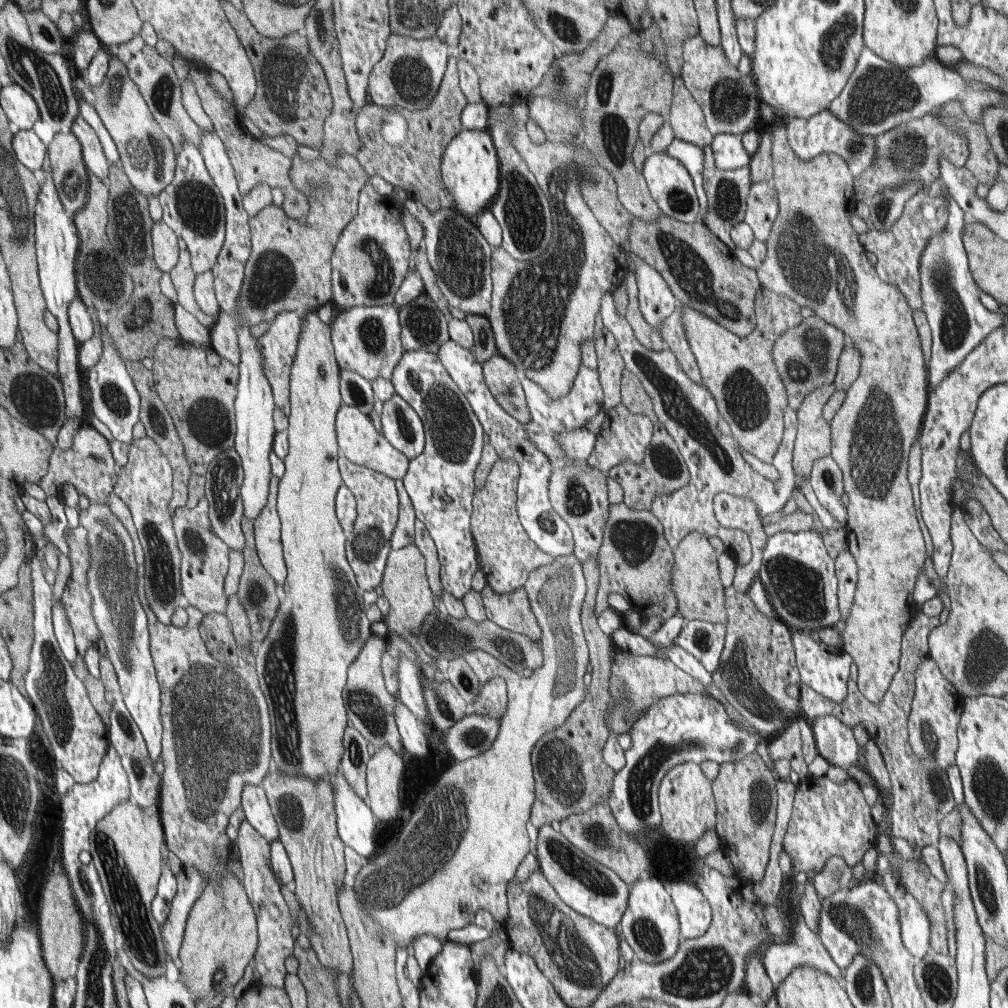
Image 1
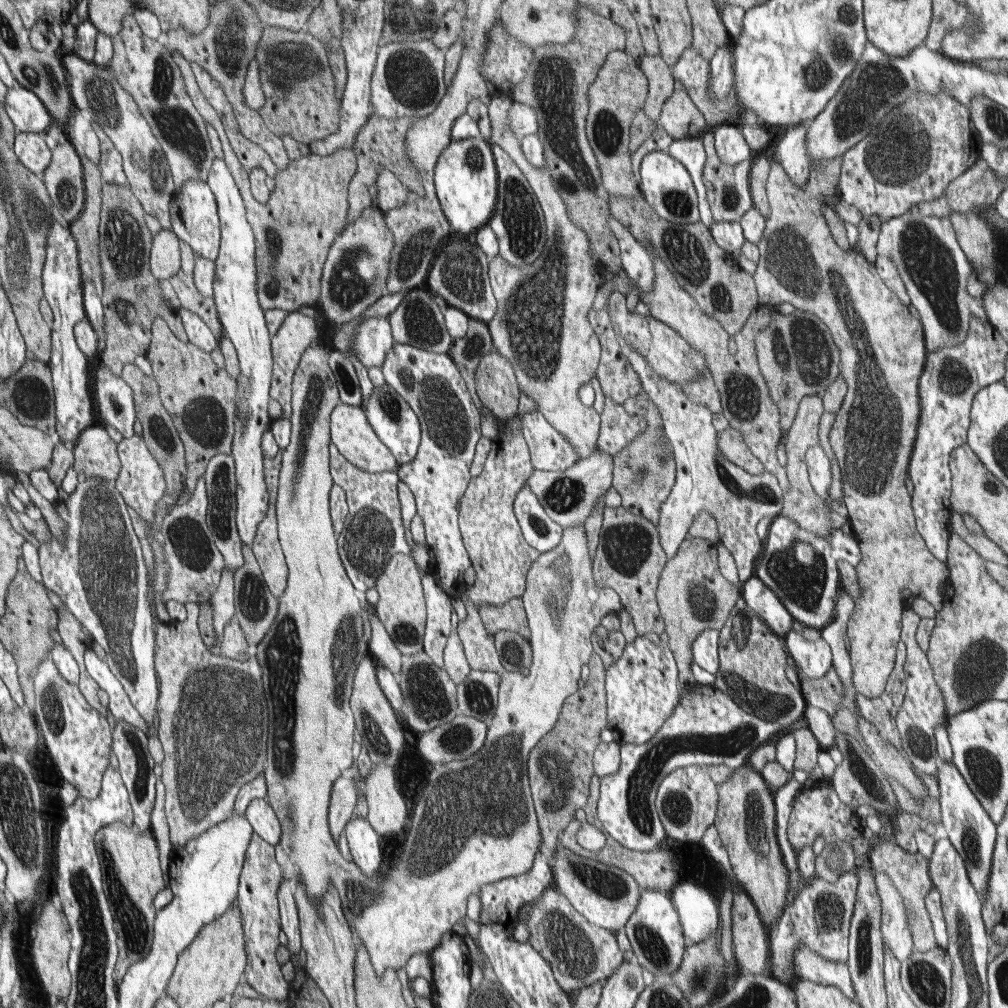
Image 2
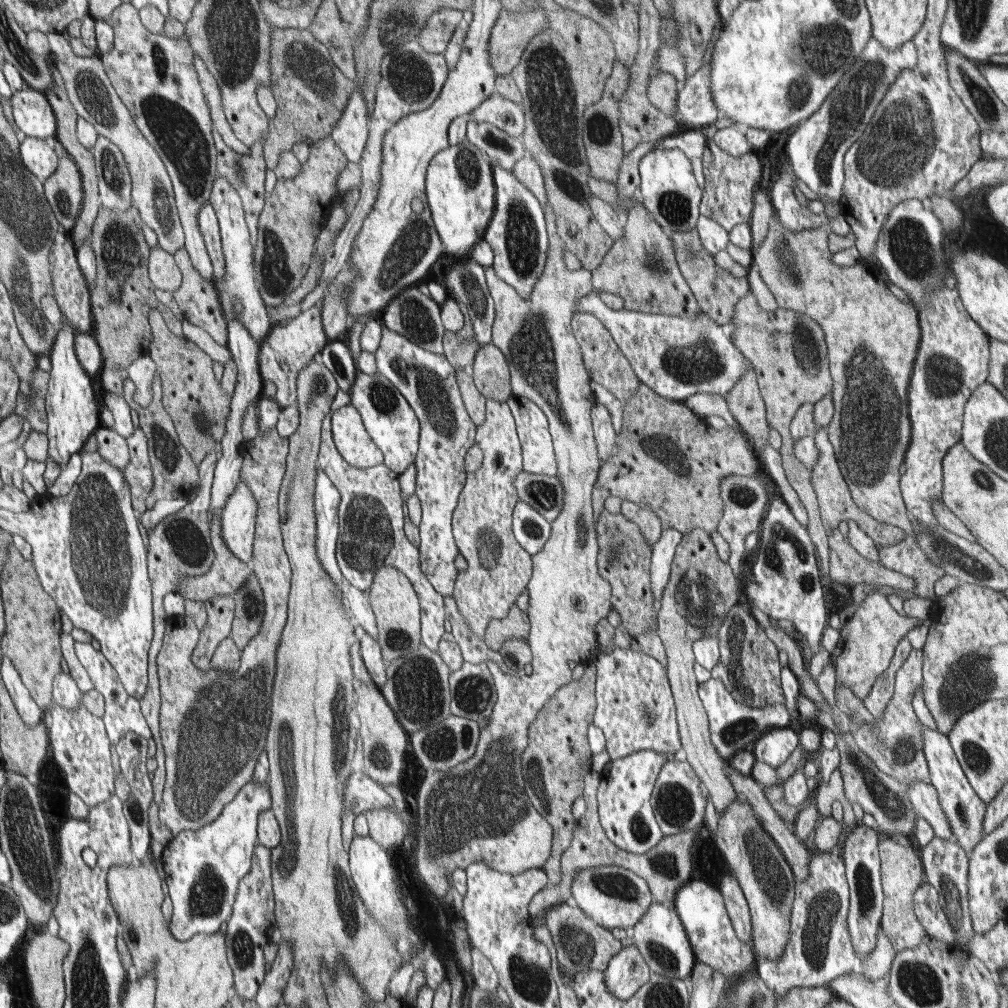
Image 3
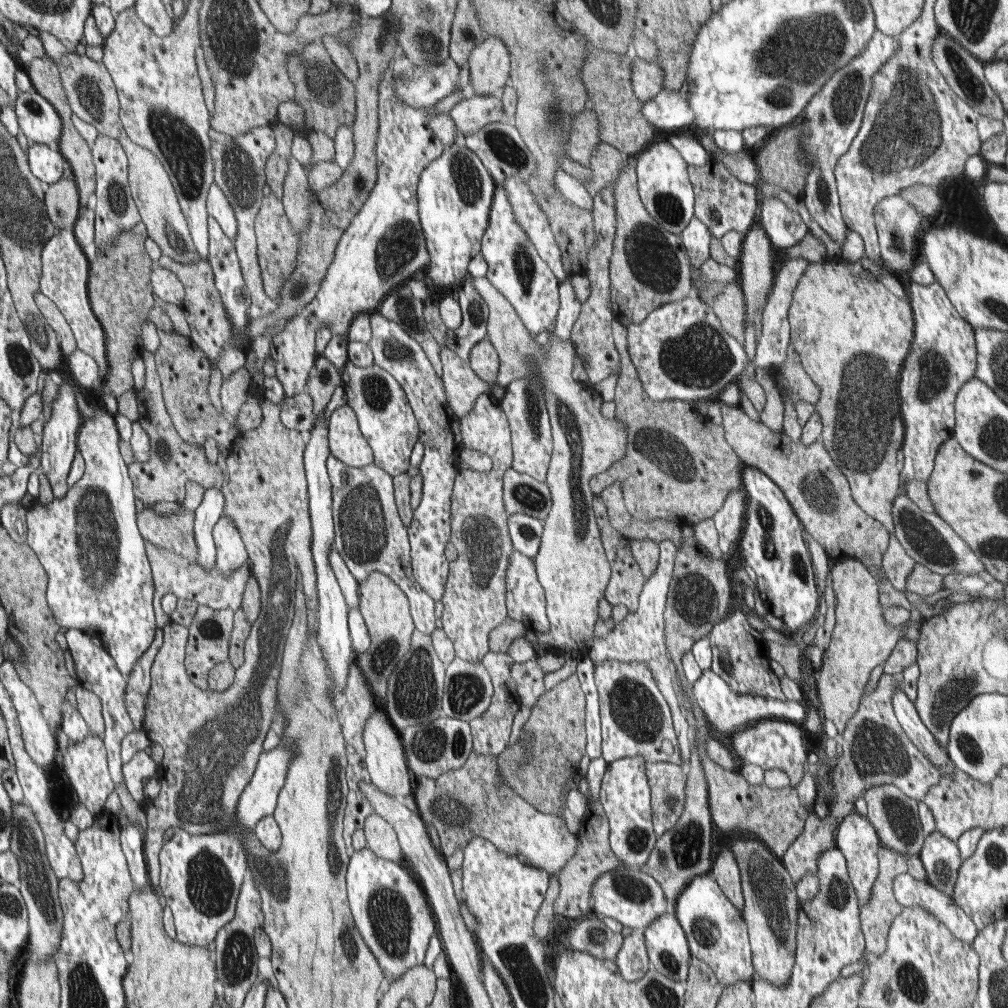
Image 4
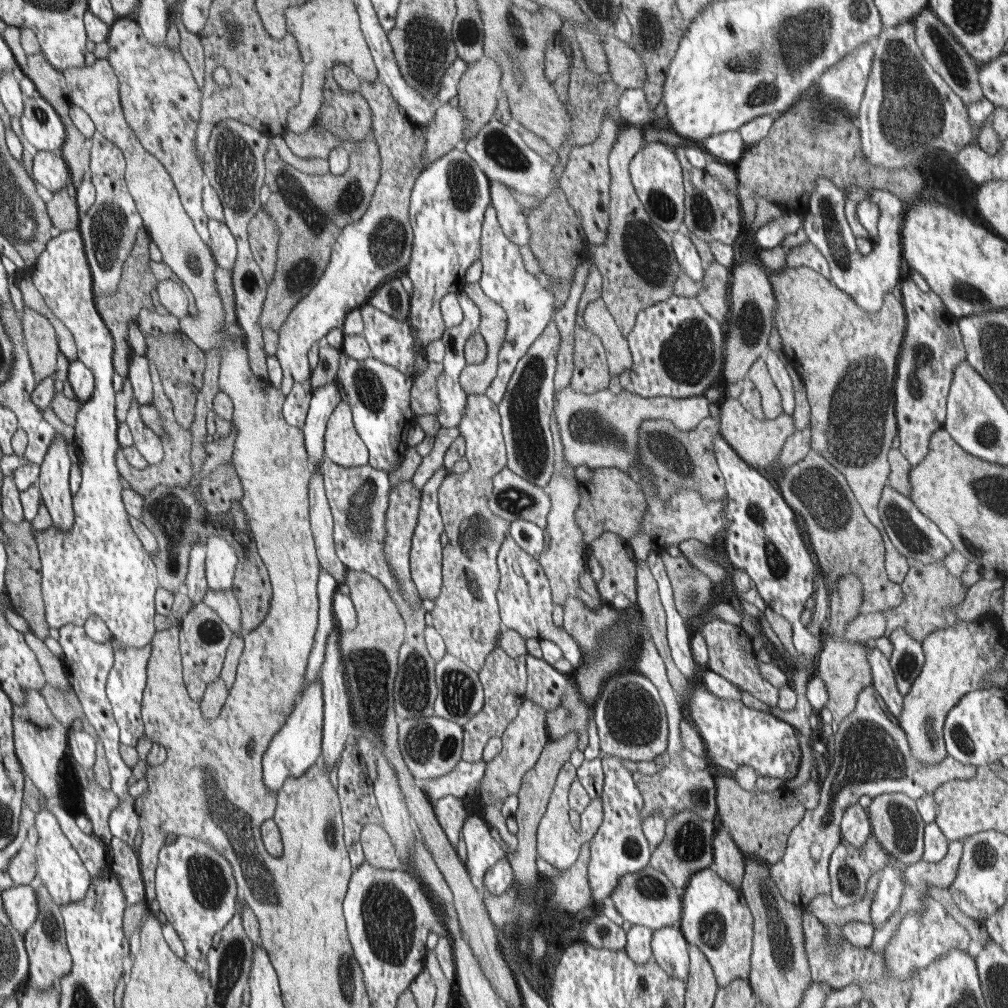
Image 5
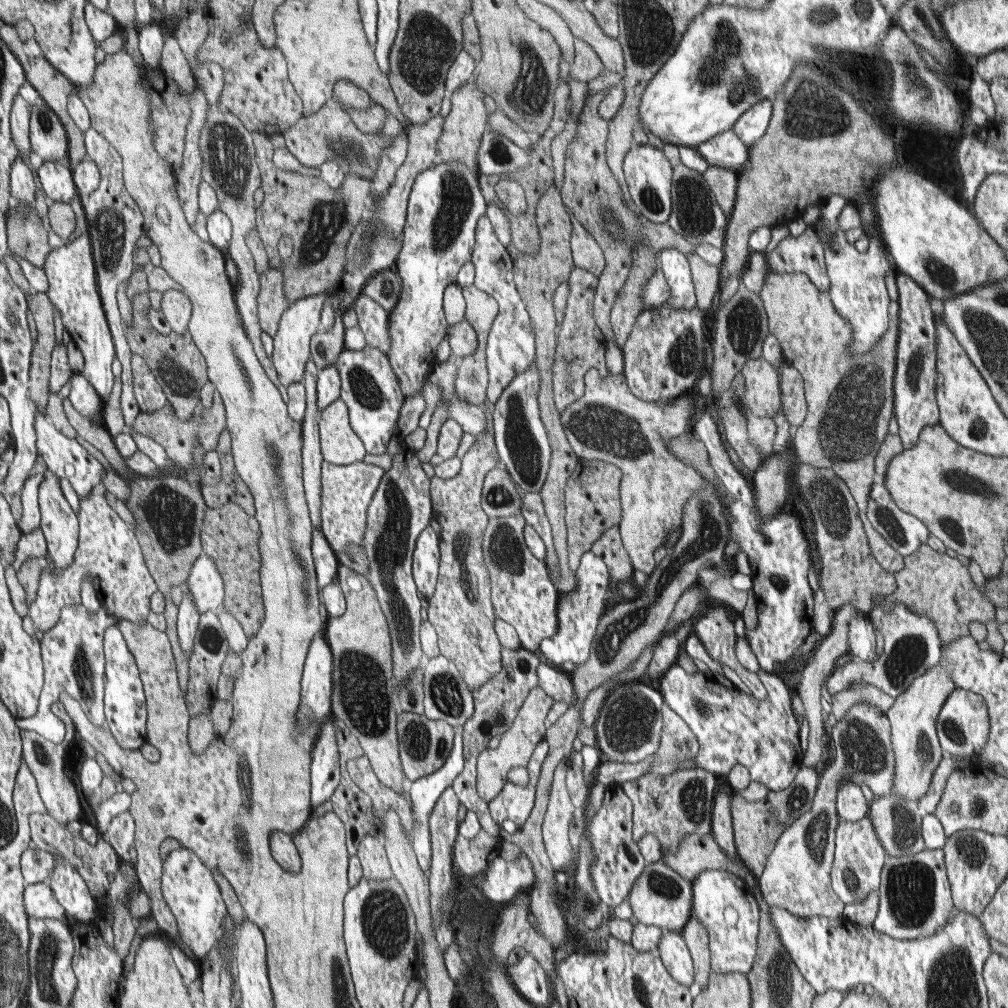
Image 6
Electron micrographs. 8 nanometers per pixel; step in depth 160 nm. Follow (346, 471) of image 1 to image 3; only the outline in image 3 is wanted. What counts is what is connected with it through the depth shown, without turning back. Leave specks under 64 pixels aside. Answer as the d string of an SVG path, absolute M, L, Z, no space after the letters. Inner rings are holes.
M337 390L330 413L324 419L321 430L321 443L318 453L319 466L340 491L339 535L336 558L341 573L352 586L364 591L373 583L375 572L382 567L397 568L413 584L420 601L421 644L437 652L442 638L445 620L444 597L436 592L427 576L422 572L419 549L408 541L405 535L405 516L402 509L403 498L399 485L399 475L384 464L370 468L358 468L348 464L338 452L331 433L331 416L334 410L351 404L351 395Z

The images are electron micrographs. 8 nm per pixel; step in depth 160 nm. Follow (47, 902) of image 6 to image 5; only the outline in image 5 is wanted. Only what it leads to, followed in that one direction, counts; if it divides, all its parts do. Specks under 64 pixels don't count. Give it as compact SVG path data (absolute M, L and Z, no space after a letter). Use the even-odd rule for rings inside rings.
M17 885L3 894L7 916L20 933L25 933L38 916L36 891L30 885Z

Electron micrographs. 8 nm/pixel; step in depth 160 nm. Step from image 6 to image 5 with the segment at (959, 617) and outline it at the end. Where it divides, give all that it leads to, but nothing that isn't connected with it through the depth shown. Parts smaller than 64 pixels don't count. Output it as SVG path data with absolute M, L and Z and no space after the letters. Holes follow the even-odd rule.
M907 558L906 563L908 574L900 584L903 593L902 602L892 609L882 610L882 614L886 617L886 630L883 636L889 638L891 632L900 627L914 640L923 641L931 632L960 621L950 608L964 600L968 589L962 587L960 577L952 575L942 560L924 564L920 560Z

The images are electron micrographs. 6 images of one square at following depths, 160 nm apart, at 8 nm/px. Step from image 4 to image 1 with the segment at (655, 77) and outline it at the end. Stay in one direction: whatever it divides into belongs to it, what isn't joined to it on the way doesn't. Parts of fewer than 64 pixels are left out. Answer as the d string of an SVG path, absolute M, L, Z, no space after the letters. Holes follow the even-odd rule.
M680 76L673 82L672 106L666 119L673 128L675 138L703 148L713 141L707 121Z

